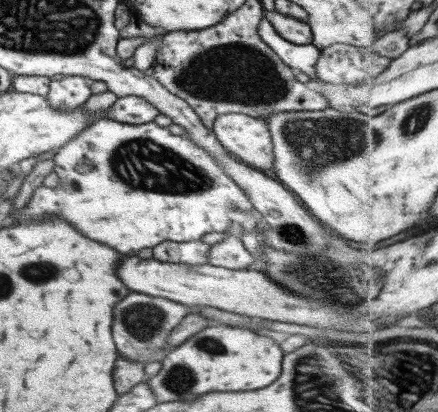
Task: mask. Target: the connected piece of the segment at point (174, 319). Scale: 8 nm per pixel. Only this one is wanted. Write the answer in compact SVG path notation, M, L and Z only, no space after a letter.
M130 291L123 301L119 301L113 309L113 341L117 347L117 353L125 357L127 361L137 363L149 363L161 361L169 349L166 349L166 339L169 332L175 327L180 319L189 311L189 307L181 307L180 303L151 297L143 293Z

